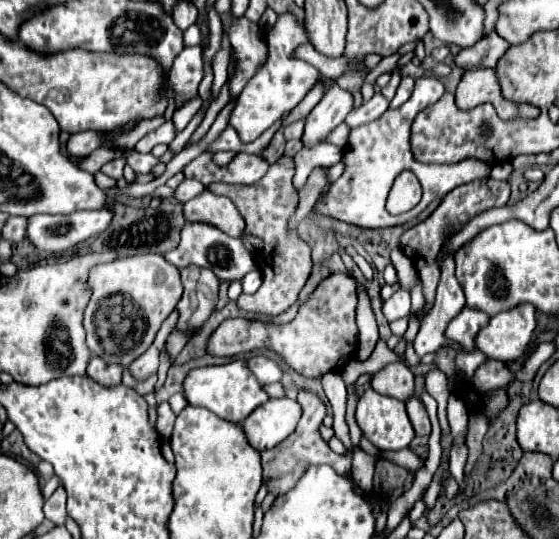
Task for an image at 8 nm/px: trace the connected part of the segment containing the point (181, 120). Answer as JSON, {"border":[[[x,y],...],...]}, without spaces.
{"border":[[[187,103],[187,105],[181,107],[181,109],[177,109],[175,115],[173,115],[173,121],[175,121],[177,129],[183,129],[183,127],[191,121],[191,117],[195,115],[195,111],[197,111],[197,107],[191,105],[191,103]]]}

